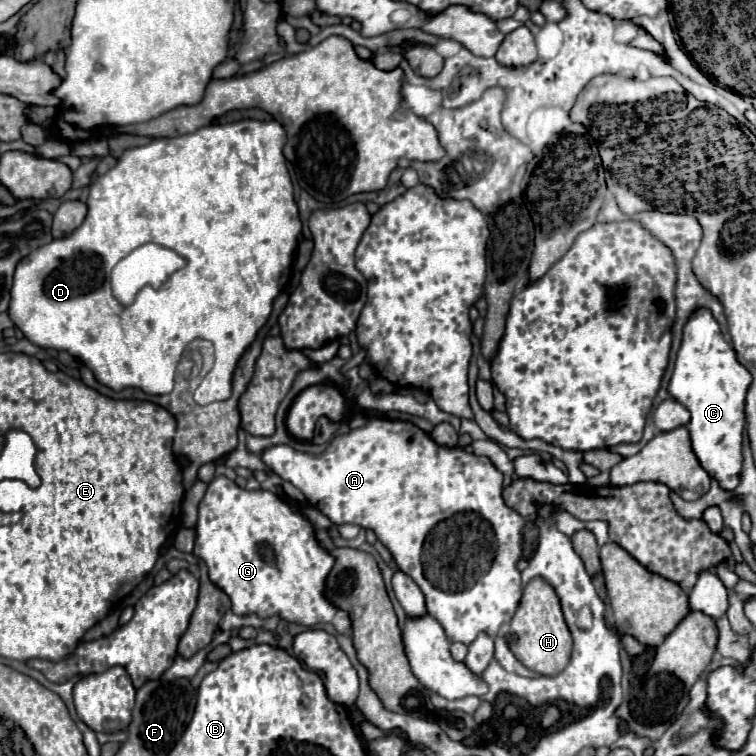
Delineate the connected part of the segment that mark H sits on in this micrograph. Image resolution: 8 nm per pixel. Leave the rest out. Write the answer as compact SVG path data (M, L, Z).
M534 577L526 587L516 615L510 621L510 633L518 637L518 643L512 645L514 655L520 663L540 675L558 675L568 663L572 653L572 635L564 621L560 599L550 583L542 577Z

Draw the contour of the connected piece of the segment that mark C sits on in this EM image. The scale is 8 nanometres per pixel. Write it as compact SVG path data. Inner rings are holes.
M698 309L684 327L674 375L668 393L690 411L692 449L704 471L720 483L724 491L734 491L742 471L742 433L746 425L744 397L752 375L736 359L734 349L724 341L722 331L708 309Z

